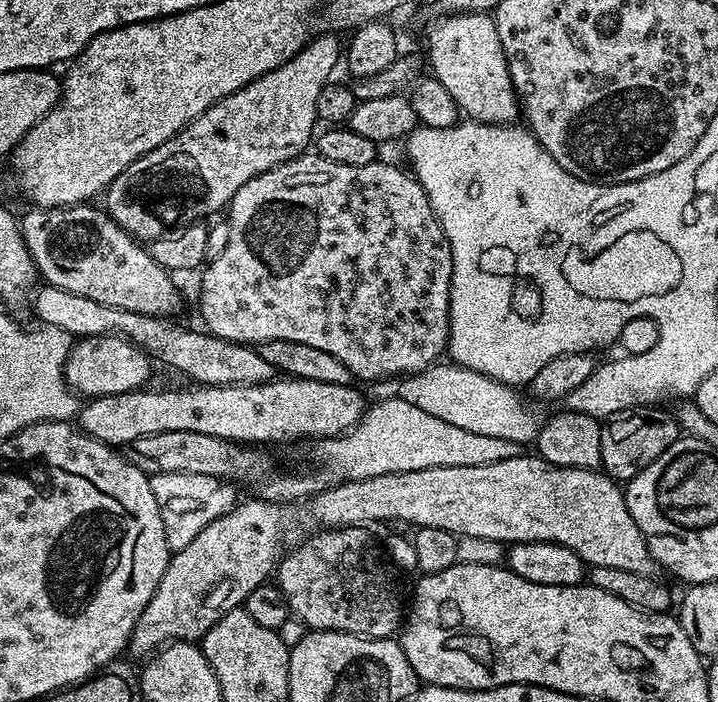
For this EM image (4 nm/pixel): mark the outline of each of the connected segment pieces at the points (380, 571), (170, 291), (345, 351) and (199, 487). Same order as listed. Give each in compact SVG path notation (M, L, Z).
M367 527L316 530L309 540L304 540L296 549L289 551L277 564L275 583L282 590L288 603L288 611L295 619L303 620L305 629L317 632L349 632L355 636L367 636L369 640L386 640L395 637L402 628L400 592L388 573L388 568L379 560L376 540Z
M92 206L35 207L21 217L23 241L41 279L70 293L94 298L102 306L130 310L140 316L171 317L180 304L180 292L172 281L175 279L154 262L143 243L122 231L107 211L99 212Z
M308 150L293 160L287 160L250 178L250 182L246 182L246 186L234 194L232 203L226 209L226 223L230 230L226 250L222 250L218 258L207 261L203 269L204 277L200 280L200 316L204 319L203 327L211 335L235 344L259 346L285 340L303 342L305 346L326 350L326 354L334 354L342 366L349 368L357 381L382 380L386 376L403 378L435 365L439 356L445 355L448 346L452 251L419 180L405 169L404 172L392 164L381 162L364 166L340 165L328 161L316 150Z
M158 474L150 479L154 490L154 502L158 502L158 514L162 514L162 526L166 530L169 553L186 550L210 522L232 511L238 497L231 483L206 474Z

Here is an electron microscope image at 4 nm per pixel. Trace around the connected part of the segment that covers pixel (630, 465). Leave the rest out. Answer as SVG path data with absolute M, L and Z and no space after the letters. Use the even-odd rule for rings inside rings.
M641 406L617 412L603 421L600 433L603 471L617 482L634 479L646 466L650 466L650 462L654 462L654 458L658 458L658 454L662 454L662 450L669 448L682 435L675 415L671 411L663 412L660 406Z

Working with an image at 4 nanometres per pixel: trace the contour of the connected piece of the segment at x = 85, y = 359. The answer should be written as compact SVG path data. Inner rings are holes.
M85 336L77 339L64 364L64 380L73 393L84 398L134 392L145 387L152 372L153 357L121 336Z

